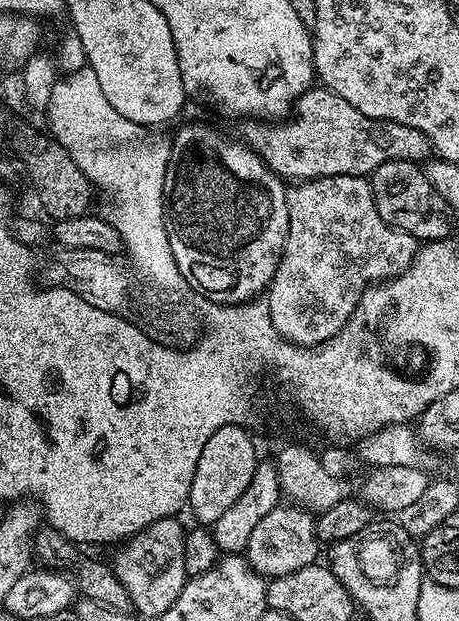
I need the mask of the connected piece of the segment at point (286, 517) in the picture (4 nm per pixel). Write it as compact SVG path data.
M290 502L280 503L278 508L269 510L269 514L257 522L245 549L245 559L251 569L264 578L274 578L316 563L320 559L321 541L315 533L315 522L312 513Z

